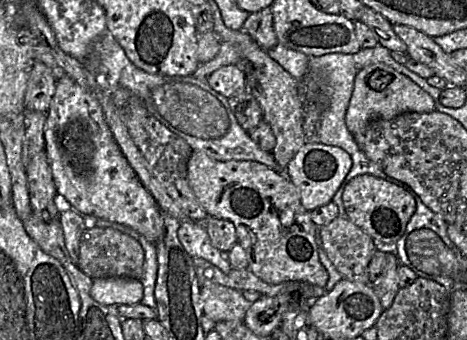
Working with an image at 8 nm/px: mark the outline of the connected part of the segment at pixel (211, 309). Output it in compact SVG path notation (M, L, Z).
M220 284L201 286L200 298L204 314L215 323L219 321L243 322L252 304L241 291Z

